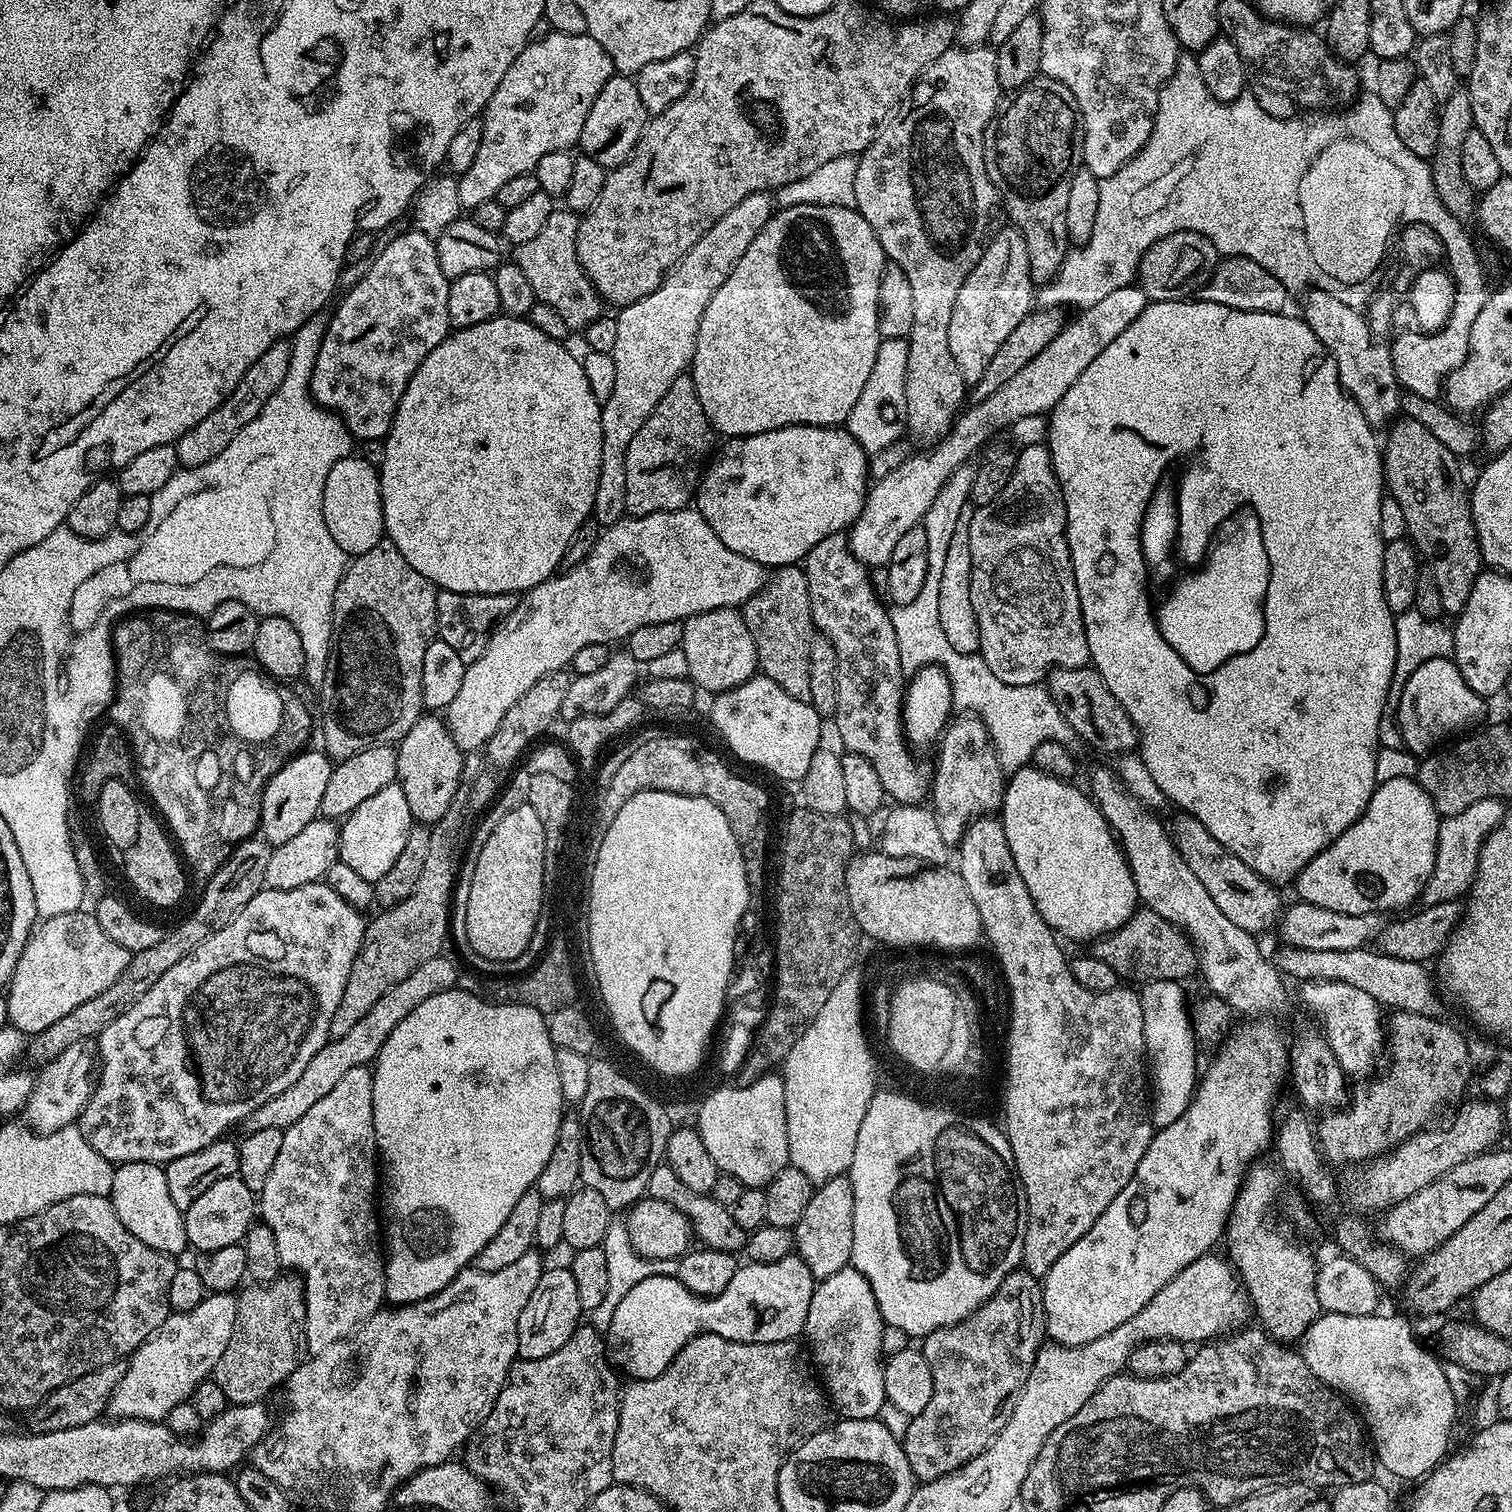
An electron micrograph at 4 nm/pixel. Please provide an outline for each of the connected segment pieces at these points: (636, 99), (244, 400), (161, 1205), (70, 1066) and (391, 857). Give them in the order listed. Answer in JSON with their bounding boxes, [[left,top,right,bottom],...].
[[578,74,646,170],[175,339,292,468],[110,1162,189,1257],[22,1040,98,1132],[338,783,413,881]]

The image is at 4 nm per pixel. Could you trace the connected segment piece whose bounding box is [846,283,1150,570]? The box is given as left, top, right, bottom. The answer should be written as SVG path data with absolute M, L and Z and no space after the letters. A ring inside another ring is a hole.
M1131 283L1122 286L1122 290L1113 290L1111 294L1106 294L1106 298L1094 302L1094 306L1073 315L1076 317L1073 320L1071 317L1065 323L1063 330L1054 338L1054 342L1050 342L1050 346L1046 346L1046 350L1042 350L1042 354L1034 354L1034 358L1030 358L1030 362L1026 362L1026 366L1022 366L1022 370L1018 370L1018 374L1014 374L1014 378L1008 379L1003 386L998 386L998 390L994 390L994 394L990 394L990 398L975 401L971 405L973 408L965 407L957 415L955 424L939 444L929 447L927 450L920 450L924 452L918 453L917 456L916 453L908 455L902 462L902 466L890 470L890 474L886 474L886 478L875 481L869 487L868 495L864 497L864 505L858 518L846 532L848 548L854 554L854 558L858 558L858 562L862 562L869 569L883 569L887 565L890 554L894 554L894 546L898 546L902 534L906 534L923 521L934 498L938 498L942 486L955 477L958 469L967 465L964 463L995 432L1000 432L1003 428L1018 423L1019 420L1028 420L1031 416L1042 415L1041 417L1043 417L1045 414L1051 413L1062 398L1062 394L1066 394L1066 390L1070 390L1070 386L1074 386L1074 382L1078 382L1078 378L1082 378L1086 366L1090 366L1090 362L1094 362L1094 358L1098 358L1098 354L1102 354L1102 350L1106 350L1106 346L1110 346L1110 342L1114 342L1114 338L1118 338L1118 334L1122 334L1122 330L1126 330L1126 326L1130 326L1130 322L1134 322L1134 318L1138 318L1138 314L1142 314L1142 310L1146 310L1149 302L1146 293L1135 283Z

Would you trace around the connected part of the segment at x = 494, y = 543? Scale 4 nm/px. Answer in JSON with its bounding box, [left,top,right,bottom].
[378,315,602,594]

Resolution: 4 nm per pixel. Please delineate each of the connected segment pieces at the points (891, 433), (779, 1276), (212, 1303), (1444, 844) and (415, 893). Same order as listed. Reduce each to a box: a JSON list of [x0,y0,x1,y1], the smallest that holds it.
[[846,339,908,454],[606,1254,817,1380],[108,1292,236,1421],[1422,798,1505,904],[330,803,464,1038]]

